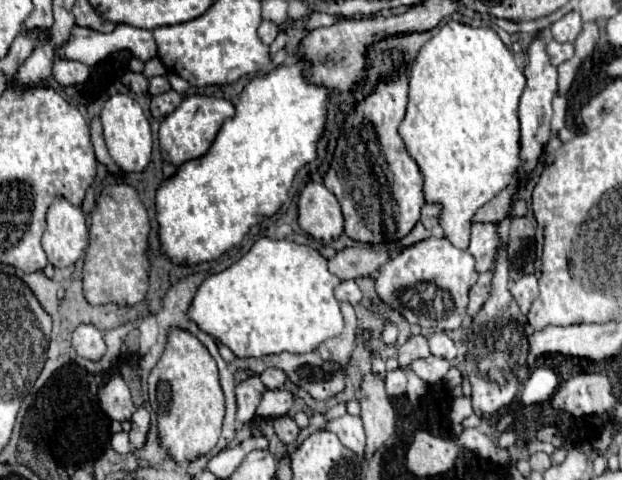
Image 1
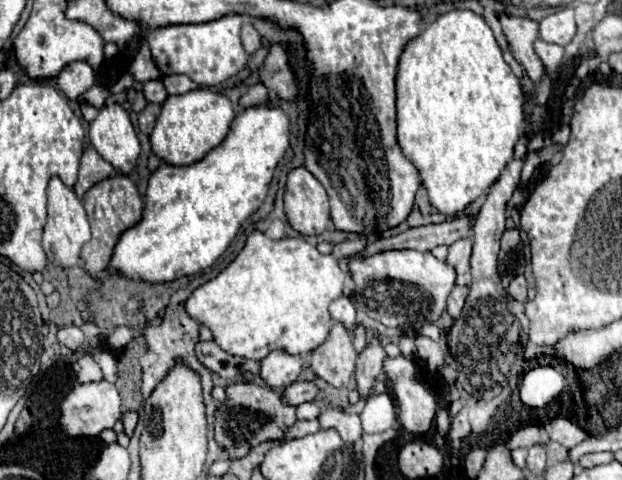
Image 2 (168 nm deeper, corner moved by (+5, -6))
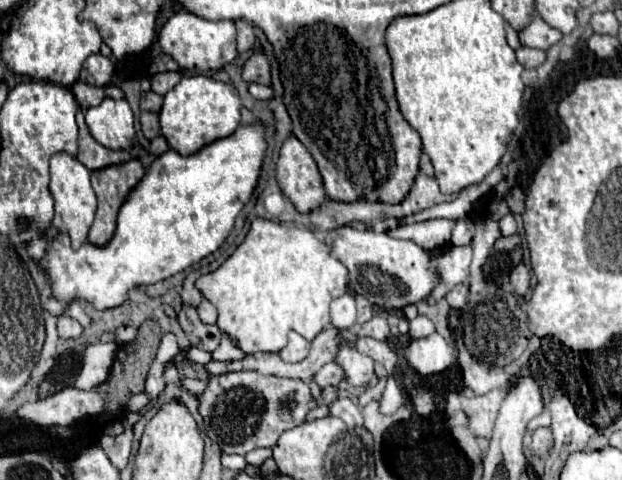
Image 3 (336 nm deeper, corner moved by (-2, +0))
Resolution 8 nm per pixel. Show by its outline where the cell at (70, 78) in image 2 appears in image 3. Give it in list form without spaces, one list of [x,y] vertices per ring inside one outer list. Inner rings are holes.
[[[91,54],[85,62],[83,62],[83,68],[81,68],[81,80],[91,84],[91,86],[97,86],[97,88],[103,88],[103,86],[109,86],[111,80],[113,80],[113,72],[115,72],[115,64],[109,56],[103,56],[103,54]]]

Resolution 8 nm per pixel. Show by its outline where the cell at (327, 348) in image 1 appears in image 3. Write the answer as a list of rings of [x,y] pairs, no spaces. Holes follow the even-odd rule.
[[[353,346],[341,348],[335,362],[345,370],[345,378],[351,386],[367,386],[373,378],[373,358],[357,352]]]

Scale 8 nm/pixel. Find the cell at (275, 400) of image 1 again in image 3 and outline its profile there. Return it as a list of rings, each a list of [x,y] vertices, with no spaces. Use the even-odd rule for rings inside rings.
[[[329,362],[329,364],[323,366],[313,378],[315,378],[317,384],[323,388],[323,386],[327,386],[327,384],[339,384],[339,382],[345,378],[345,374],[343,374],[343,368],[341,368],[337,362]]]

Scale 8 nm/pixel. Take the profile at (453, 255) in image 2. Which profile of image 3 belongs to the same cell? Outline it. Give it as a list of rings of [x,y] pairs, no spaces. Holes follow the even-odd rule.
[[[471,246],[449,248],[443,256],[435,260],[435,270],[439,270],[439,282],[435,290],[427,296],[427,304],[437,304],[441,296],[445,296],[453,286],[467,282],[469,278],[469,264],[471,264]]]

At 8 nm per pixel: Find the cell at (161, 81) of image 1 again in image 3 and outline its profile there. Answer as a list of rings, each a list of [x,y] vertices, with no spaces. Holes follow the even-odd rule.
[[[161,72],[161,74],[155,74],[151,78],[151,90],[155,94],[167,94],[177,82],[181,80],[181,74],[179,72]]]

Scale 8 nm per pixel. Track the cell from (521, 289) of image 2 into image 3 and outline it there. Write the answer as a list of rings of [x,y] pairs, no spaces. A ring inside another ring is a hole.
[[[523,262],[511,270],[509,282],[511,282],[513,292],[515,292],[515,294],[519,294],[519,296],[523,296],[523,294],[529,290],[529,270],[525,268],[525,264],[523,264]]]

